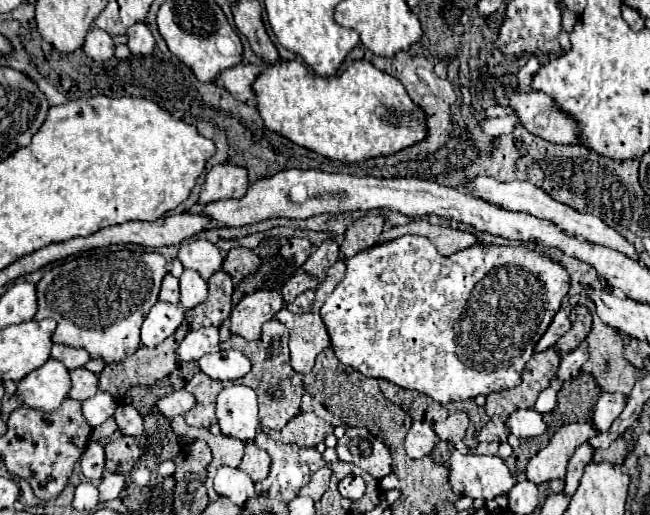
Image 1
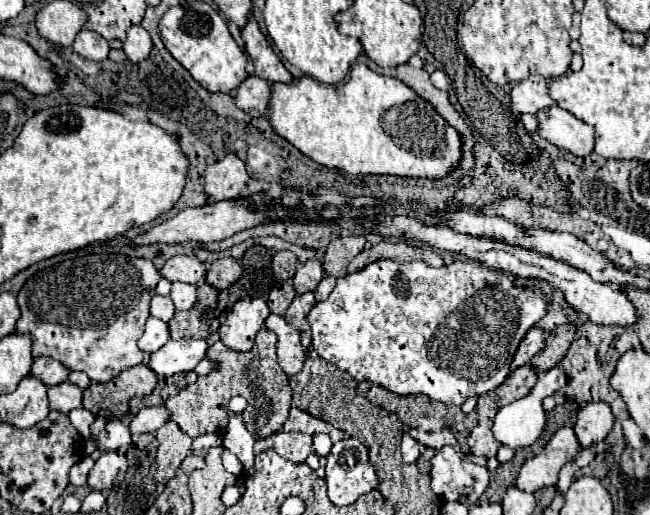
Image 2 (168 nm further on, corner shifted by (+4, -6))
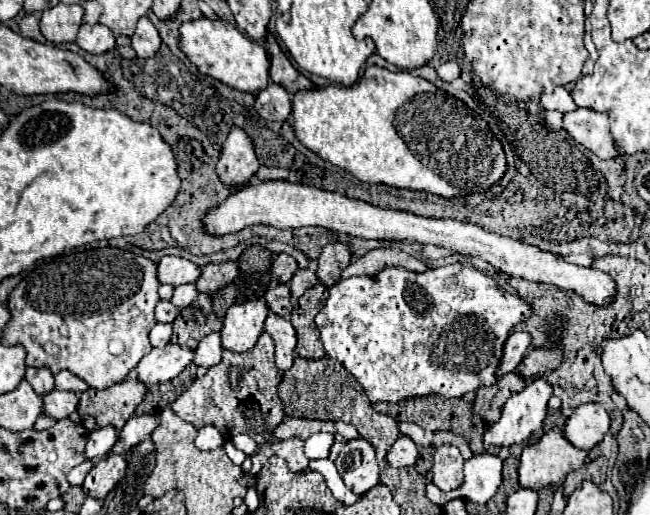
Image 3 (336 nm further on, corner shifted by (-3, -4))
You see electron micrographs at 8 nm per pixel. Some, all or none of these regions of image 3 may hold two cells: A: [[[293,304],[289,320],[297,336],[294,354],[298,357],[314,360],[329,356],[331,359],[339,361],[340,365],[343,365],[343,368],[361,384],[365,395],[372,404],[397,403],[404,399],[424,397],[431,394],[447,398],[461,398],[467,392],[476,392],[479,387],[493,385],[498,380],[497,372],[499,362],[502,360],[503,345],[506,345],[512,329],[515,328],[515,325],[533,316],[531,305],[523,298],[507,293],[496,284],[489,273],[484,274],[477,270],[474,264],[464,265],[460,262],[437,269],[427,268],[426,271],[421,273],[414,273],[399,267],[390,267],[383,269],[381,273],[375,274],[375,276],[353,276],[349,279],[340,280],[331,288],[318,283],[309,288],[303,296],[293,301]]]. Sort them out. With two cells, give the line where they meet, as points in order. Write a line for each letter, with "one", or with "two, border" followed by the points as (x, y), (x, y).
A: two, border (328, 288), (328, 296), (314, 317), (314, 323), (318, 329), (320, 341), (326, 355)

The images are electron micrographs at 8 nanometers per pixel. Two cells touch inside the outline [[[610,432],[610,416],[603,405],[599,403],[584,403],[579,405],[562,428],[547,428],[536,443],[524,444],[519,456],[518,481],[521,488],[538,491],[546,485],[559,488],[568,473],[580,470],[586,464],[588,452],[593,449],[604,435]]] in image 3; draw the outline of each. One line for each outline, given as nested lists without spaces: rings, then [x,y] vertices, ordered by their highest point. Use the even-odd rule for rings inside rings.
[[[584,403],[570,417],[566,417],[562,430],[563,436],[571,445],[589,452],[610,432],[610,416],[603,405]]]
[[[547,428],[536,443],[524,444],[519,456],[518,481],[521,488],[538,491],[546,485],[555,485],[559,488],[568,473],[580,470],[586,464],[588,452],[577,449],[563,436],[562,428]]]

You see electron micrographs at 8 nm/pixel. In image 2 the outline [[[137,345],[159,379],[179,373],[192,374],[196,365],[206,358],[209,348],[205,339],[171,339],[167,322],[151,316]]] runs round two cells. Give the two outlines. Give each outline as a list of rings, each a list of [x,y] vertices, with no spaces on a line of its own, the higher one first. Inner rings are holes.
[[[148,316],[145,323],[144,334],[137,341],[138,348],[145,353],[146,357],[158,351],[164,344],[170,341],[171,335],[167,322],[158,319],[157,317]]]
[[[170,338],[164,347],[146,357],[146,362],[159,379],[179,373],[190,375],[196,365],[206,358],[208,348],[205,339]]]

